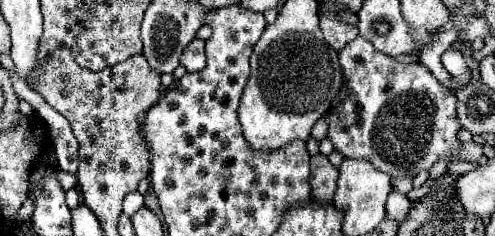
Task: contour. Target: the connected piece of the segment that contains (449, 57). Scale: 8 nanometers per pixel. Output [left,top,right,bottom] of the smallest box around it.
[442,47,468,77]

